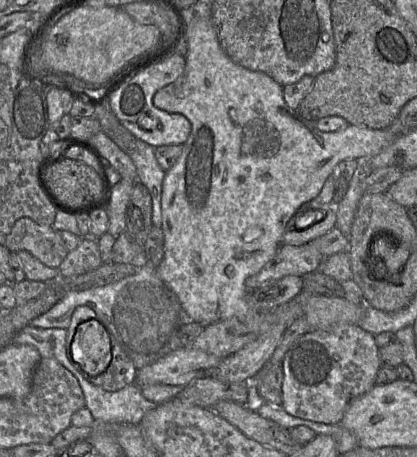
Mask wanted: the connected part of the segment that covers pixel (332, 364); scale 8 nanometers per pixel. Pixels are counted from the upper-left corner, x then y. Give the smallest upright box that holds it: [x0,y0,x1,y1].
[282,324,381,424]

